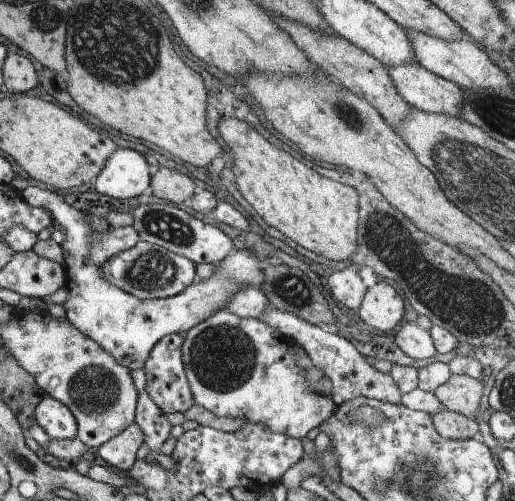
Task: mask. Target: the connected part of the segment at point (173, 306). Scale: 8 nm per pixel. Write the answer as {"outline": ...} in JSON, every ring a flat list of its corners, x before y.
{"outline":[[28,185,21,192,33,207,47,210,54,225,60,226,66,234,61,246,66,256,63,268,68,300,59,312,82,334,89,335,94,342,100,343,122,366,130,369,143,369,154,346,162,338,182,331,188,332,193,326,208,320,219,310,225,309,238,290,258,286,258,278,262,276,260,262,248,252,248,248,234,248,226,258,214,264,214,274,210,274,206,280,196,279,196,282,180,294,165,299,136,298,121,287,114,286,114,283,106,282,101,267,90,262,90,242,95,232,88,222,90,216,68,205,63,196,49,189]]}

